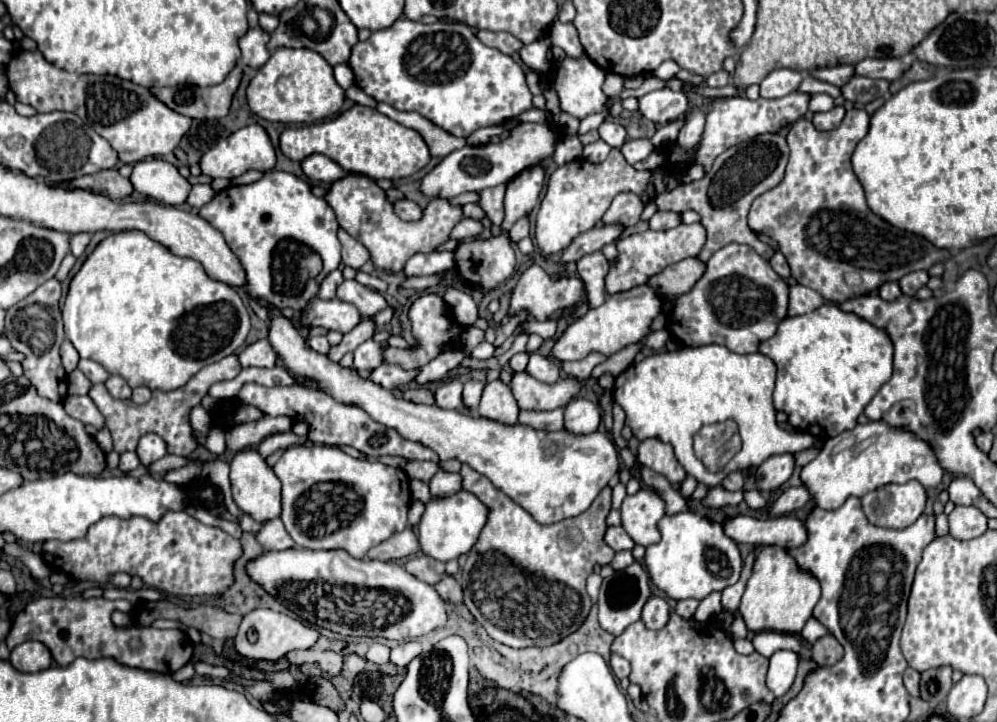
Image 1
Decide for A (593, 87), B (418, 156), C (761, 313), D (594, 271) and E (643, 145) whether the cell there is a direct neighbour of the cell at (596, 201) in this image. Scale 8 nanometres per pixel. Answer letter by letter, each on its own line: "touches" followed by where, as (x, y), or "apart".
A: apart
B: apart
C: apart
D: apart
E: touches (625, 157)

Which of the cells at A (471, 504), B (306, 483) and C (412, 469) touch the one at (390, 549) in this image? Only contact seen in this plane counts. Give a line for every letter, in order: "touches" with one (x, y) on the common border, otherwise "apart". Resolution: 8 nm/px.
A: touches (418, 540)
B: touches (384, 540)
C: apart

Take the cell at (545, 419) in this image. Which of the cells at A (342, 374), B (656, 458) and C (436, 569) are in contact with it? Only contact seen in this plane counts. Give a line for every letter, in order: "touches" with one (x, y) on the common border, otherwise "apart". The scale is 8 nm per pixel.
A: touches (539, 428)
B: apart
C: apart

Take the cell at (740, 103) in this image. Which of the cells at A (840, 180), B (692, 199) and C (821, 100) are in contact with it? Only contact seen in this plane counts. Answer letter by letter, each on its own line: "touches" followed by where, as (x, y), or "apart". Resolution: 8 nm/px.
A: touches (793, 122)
B: touches (740, 142)
C: touches (808, 101)

